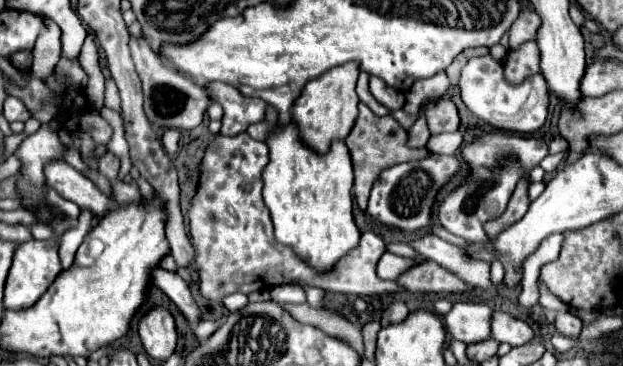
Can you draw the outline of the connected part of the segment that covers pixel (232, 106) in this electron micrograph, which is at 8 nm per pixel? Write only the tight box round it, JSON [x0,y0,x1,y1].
[202,83,266,135]

